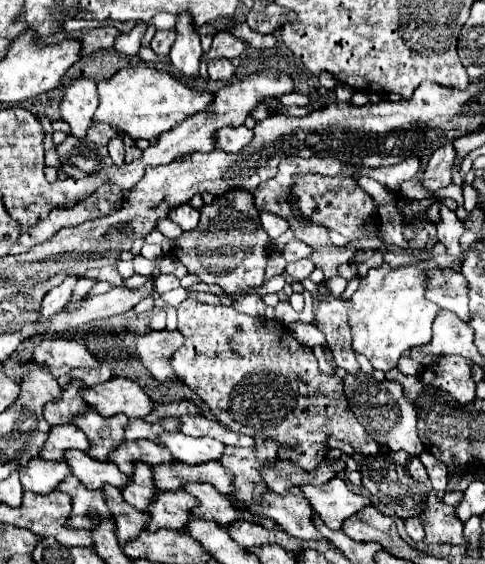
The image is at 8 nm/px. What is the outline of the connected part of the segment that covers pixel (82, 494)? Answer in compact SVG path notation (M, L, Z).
M68 476L66 482L60 484L60 490L72 498L72 516L66 520L66 526L72 530L94 530L98 522L112 518L102 490L88 490L74 476Z

